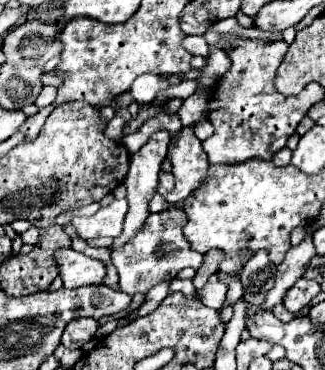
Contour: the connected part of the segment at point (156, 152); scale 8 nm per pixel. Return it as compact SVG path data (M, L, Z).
M157 130L155 134L151 134L151 138L147 140L147 144L139 150L139 152L135 152L135 154L131 154L131 166L129 166L129 172L127 172L127 178L123 180L123 184L125 184L125 188L127 188L127 202L131 204L129 206L129 212L127 212L127 218L125 218L125 226L123 226L123 232L121 232L121 236L117 236L115 238L115 242L113 242L113 246L109 248L109 250L113 250L113 248L119 248L121 244L125 244L125 240L131 240L131 236L135 236L137 234L137 230L143 226L143 222L147 220L147 216L149 216L149 202L151 202L151 198L153 198L153 194L155 194L155 188L157 188L157 176L159 176L159 170L161 170L161 162L165 160L165 156L167 156L167 148L169 148L169 132L167 130Z

